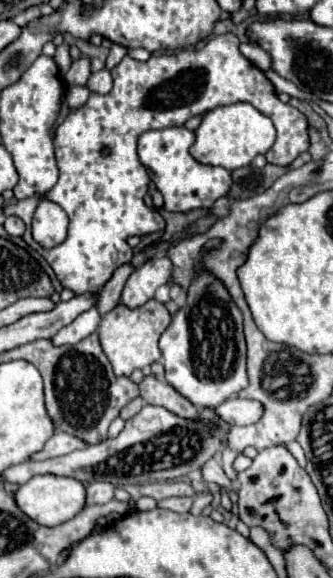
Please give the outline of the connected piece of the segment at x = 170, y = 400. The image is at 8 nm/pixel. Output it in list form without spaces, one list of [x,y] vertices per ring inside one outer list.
[[[148,374],[140,382],[140,396],[146,404],[162,406],[180,418],[198,418],[200,416],[198,408],[192,402],[188,402],[184,396],[180,396],[168,382],[162,382],[152,374]]]

